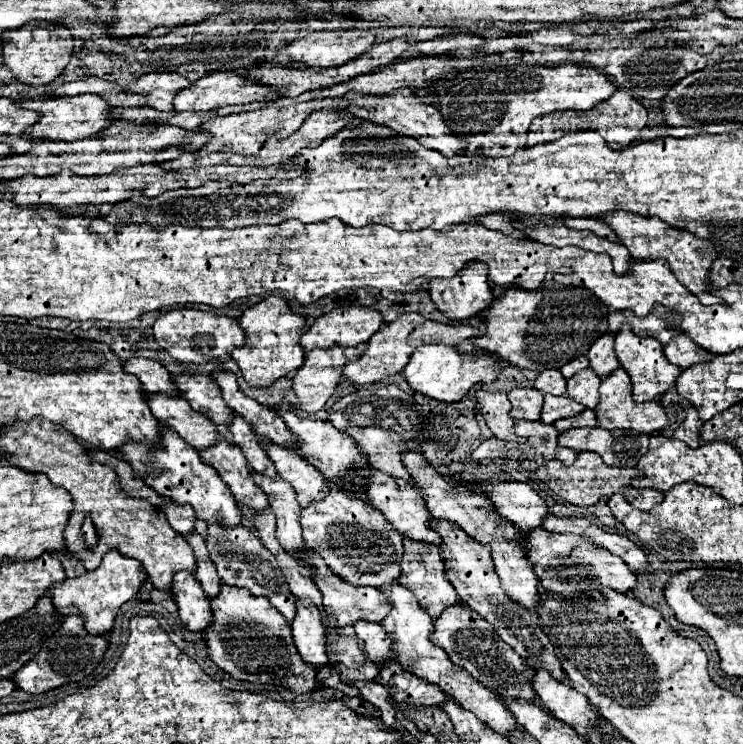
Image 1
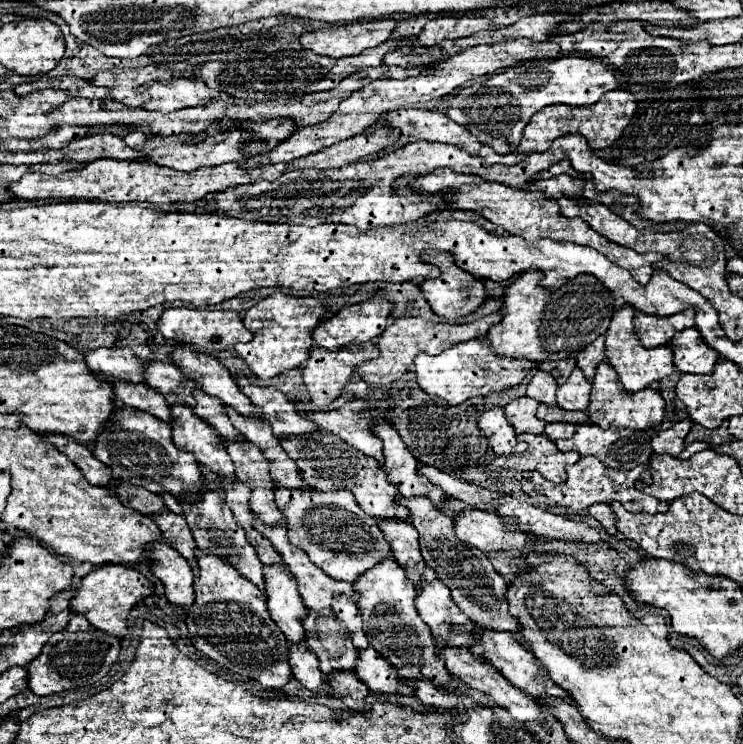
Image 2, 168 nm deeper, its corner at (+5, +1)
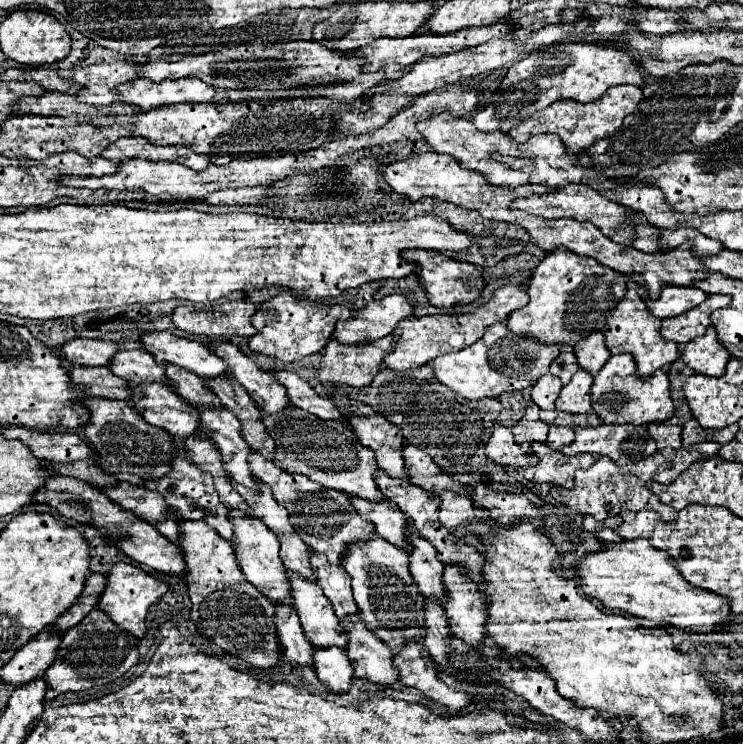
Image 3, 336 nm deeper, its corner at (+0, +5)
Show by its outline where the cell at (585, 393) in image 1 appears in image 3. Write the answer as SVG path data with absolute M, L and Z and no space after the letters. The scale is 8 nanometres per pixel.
M579 368L575 376L571 378L571 382L561 388L561 394L555 402L557 410L571 412L571 414L589 412L591 410L591 384L593 384L593 376L585 372L583 368Z

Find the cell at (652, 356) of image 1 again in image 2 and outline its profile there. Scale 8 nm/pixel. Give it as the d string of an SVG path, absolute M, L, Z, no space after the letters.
M624 304L620 310L614 312L610 328L606 332L606 358L618 372L626 392L638 392L654 382L660 382L668 378L674 372L674 362L672 362L672 348L670 346L656 346L656 348L644 348L640 338L634 332L634 320L636 310L630 304Z

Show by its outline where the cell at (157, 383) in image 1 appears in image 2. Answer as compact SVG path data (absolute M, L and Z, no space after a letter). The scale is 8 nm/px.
M96 348L84 354L88 370L126 382L142 382L142 362L126 348Z

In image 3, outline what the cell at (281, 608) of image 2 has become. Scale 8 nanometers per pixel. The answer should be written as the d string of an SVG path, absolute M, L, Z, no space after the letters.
M233 510L231 512L231 520L233 520L233 532L235 532L235 554L237 554L237 562L239 568L243 570L245 578L267 598L271 598L275 604L287 604L293 606L293 598L291 598L291 586L289 586L289 578L287 578L287 570L281 562L279 556L279 542L273 536L273 532L269 532L269 528L261 522L261 520L253 520L247 518L243 512Z

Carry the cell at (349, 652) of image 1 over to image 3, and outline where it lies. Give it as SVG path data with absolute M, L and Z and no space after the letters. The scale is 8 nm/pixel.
M289 572L291 580L291 594L295 600L295 610L301 618L301 626L305 630L307 640L315 648L341 648L347 650L347 634L337 630L337 616L333 614L333 606L329 598L325 598L321 586L299 578L297 574Z

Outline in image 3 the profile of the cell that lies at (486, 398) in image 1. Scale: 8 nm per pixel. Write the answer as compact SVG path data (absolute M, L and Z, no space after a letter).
M501 422L493 424L493 434L485 446L485 454L503 466L529 466L537 462L537 458L533 458L531 454L521 452L517 442L513 440L513 432Z

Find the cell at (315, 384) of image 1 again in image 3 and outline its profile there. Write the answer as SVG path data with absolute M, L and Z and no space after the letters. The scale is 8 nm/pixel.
M385 336L375 342L365 342L365 344L355 344L355 346L345 346L345 344L339 344L337 340L329 340L323 350L321 366L317 370L321 384L343 384L351 388L367 386L373 380L373 376L379 372L379 366L383 364L383 358L391 350L393 342L395 342L393 336Z

